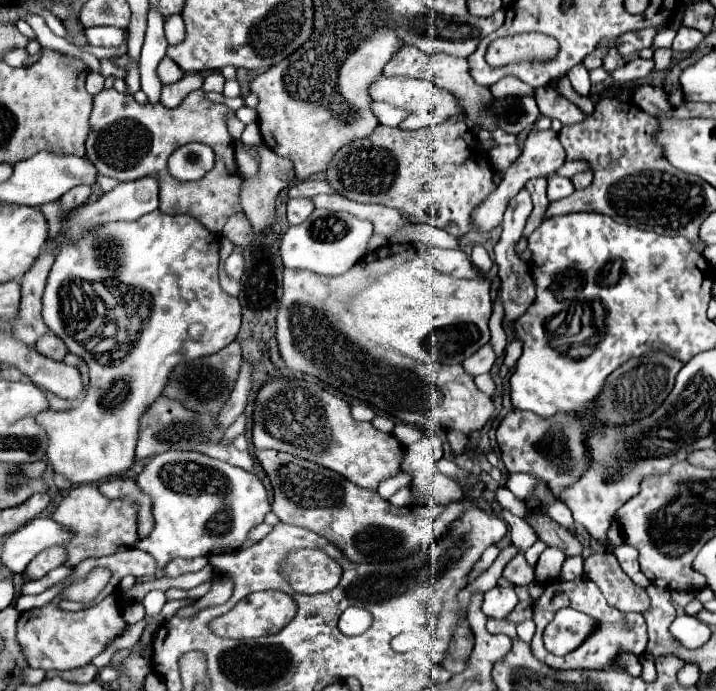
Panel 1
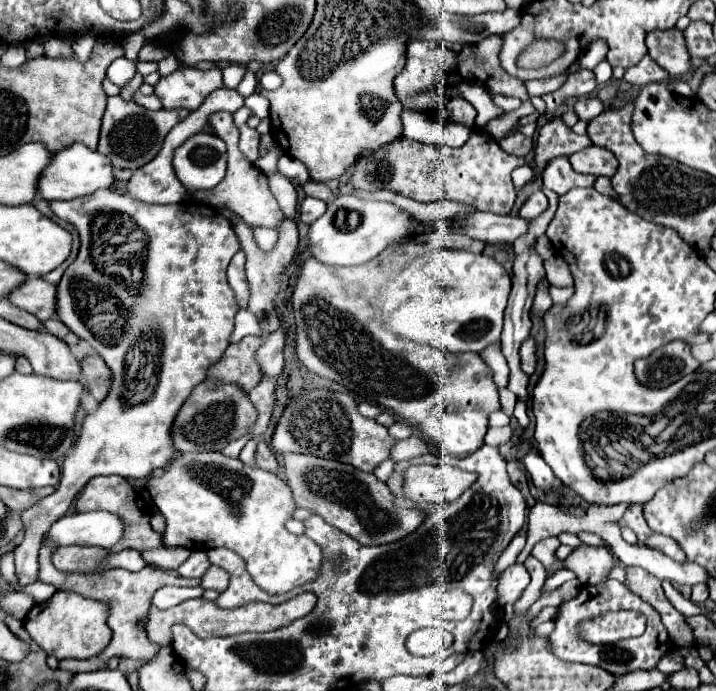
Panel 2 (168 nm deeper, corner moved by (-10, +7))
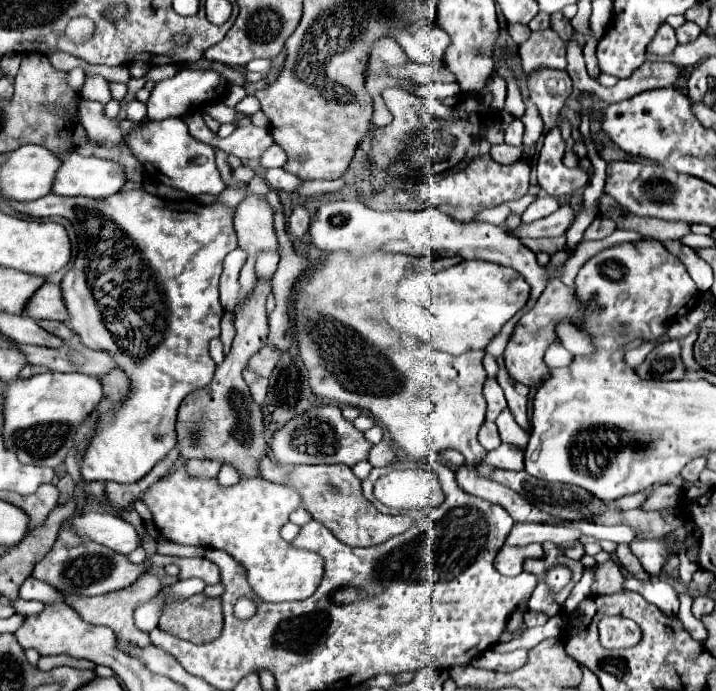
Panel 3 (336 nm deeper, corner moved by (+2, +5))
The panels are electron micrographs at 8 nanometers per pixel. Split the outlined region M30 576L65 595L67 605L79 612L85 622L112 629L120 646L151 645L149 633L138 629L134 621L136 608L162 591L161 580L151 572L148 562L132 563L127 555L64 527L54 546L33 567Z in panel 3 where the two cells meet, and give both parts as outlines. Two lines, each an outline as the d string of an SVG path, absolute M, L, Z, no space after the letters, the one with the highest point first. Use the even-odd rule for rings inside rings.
M64 527L59 531L54 546L33 567L30 576L53 586L61 595L91 598L131 586L146 571L151 571L148 562L132 563L127 555L111 550L86 536L79 536L76 531Z
M146 571L139 576L136 583L122 588L122 590L100 596L93 596L91 598L73 595L65 595L65 598L67 605L74 608L76 612L79 612L79 615L81 615L85 622L112 629L116 634L116 639L119 640L120 646L136 645L145 647L151 645L149 633L142 632L142 630L135 626L134 611L138 606L145 604L145 602L148 602L151 598L155 598L161 591L161 580L153 572Z

